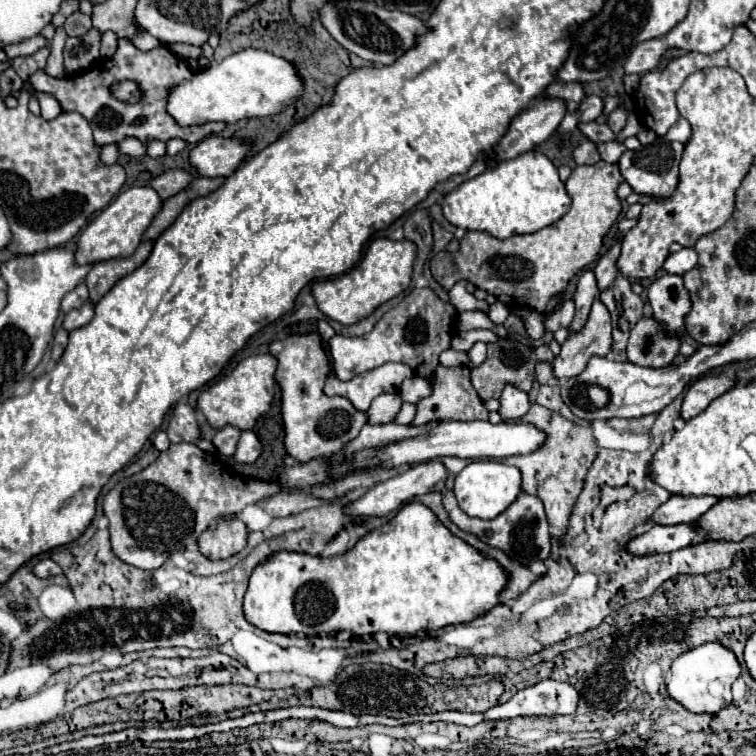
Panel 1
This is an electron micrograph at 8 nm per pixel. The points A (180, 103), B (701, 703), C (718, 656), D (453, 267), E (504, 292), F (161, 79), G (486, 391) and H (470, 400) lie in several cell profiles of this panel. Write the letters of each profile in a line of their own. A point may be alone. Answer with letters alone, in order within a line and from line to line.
A
B C
D E
F
G
H

